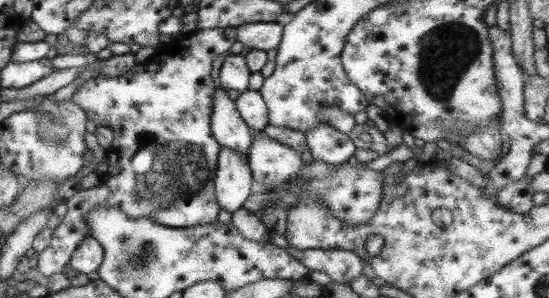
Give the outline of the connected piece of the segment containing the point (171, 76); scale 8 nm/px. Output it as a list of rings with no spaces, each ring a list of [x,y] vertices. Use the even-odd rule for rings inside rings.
[[[235,27],[193,30],[186,35],[172,38],[167,45],[161,45],[143,64],[133,66],[118,78],[95,76],[79,85],[72,95],[71,101],[85,112],[86,118],[91,120],[95,126],[109,128],[112,132],[113,140],[108,149],[104,151],[104,160],[109,170],[100,175],[101,184],[92,189],[79,190],[65,202],[66,213],[52,230],[49,246],[36,255],[37,263],[34,268],[43,278],[57,274],[70,261],[75,247],[88,234],[84,214],[91,211],[92,208],[117,207],[130,219],[145,217],[172,229],[185,229],[217,220],[220,208],[217,206],[214,195],[213,178],[215,178],[215,170],[217,170],[220,146],[211,136],[210,131],[211,97],[215,92],[210,71],[213,59],[223,52],[228,53],[233,43],[235,43]],[[143,176],[151,176],[151,180],[145,180],[147,186],[151,186],[151,188],[131,188],[131,186],[139,186]],[[117,192],[131,194],[131,196],[123,196],[123,198],[133,198],[135,204],[117,204],[117,198],[119,198]]]

